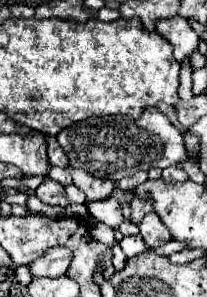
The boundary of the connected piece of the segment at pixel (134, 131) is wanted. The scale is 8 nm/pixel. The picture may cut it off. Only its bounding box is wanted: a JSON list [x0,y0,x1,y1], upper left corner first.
[57,106,187,182]

